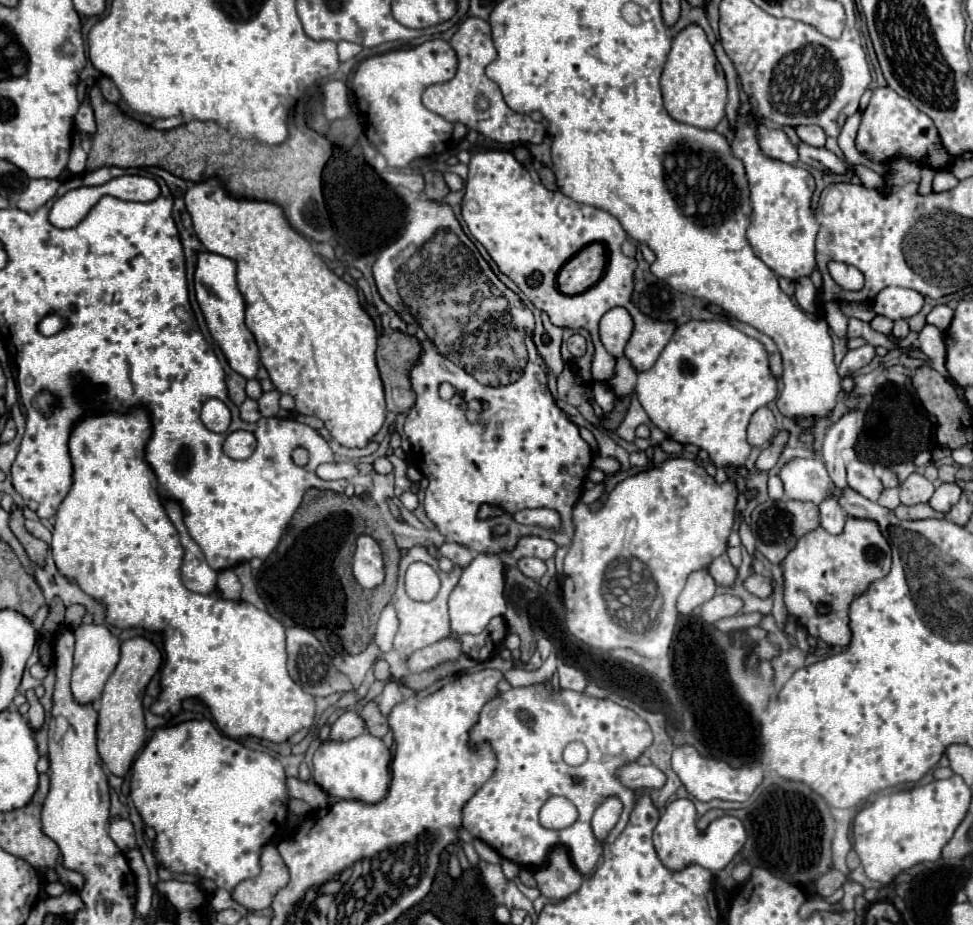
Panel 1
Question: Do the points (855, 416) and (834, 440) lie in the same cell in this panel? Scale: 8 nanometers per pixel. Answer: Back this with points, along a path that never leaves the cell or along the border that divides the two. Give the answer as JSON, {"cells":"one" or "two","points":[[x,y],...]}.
{"cells":"one","points":[[834,431]]}

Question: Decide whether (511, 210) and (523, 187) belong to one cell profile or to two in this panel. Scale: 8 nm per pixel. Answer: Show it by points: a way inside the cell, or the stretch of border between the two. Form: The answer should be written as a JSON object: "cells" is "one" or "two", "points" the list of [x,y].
{"cells":"one","points":[[512,210],[511,197]]}

